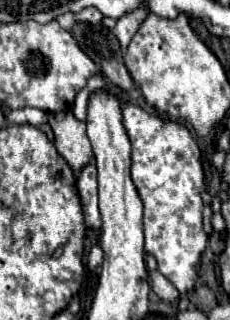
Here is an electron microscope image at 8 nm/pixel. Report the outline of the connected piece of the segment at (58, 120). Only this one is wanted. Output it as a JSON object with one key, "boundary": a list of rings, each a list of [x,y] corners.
{"boundary":[[[59,112],[49,116],[49,126],[55,134],[53,144],[57,152],[67,160],[73,170],[73,176],[77,178],[79,172],[93,162],[93,150],[85,134],[85,124],[75,120],[71,112]]]}

